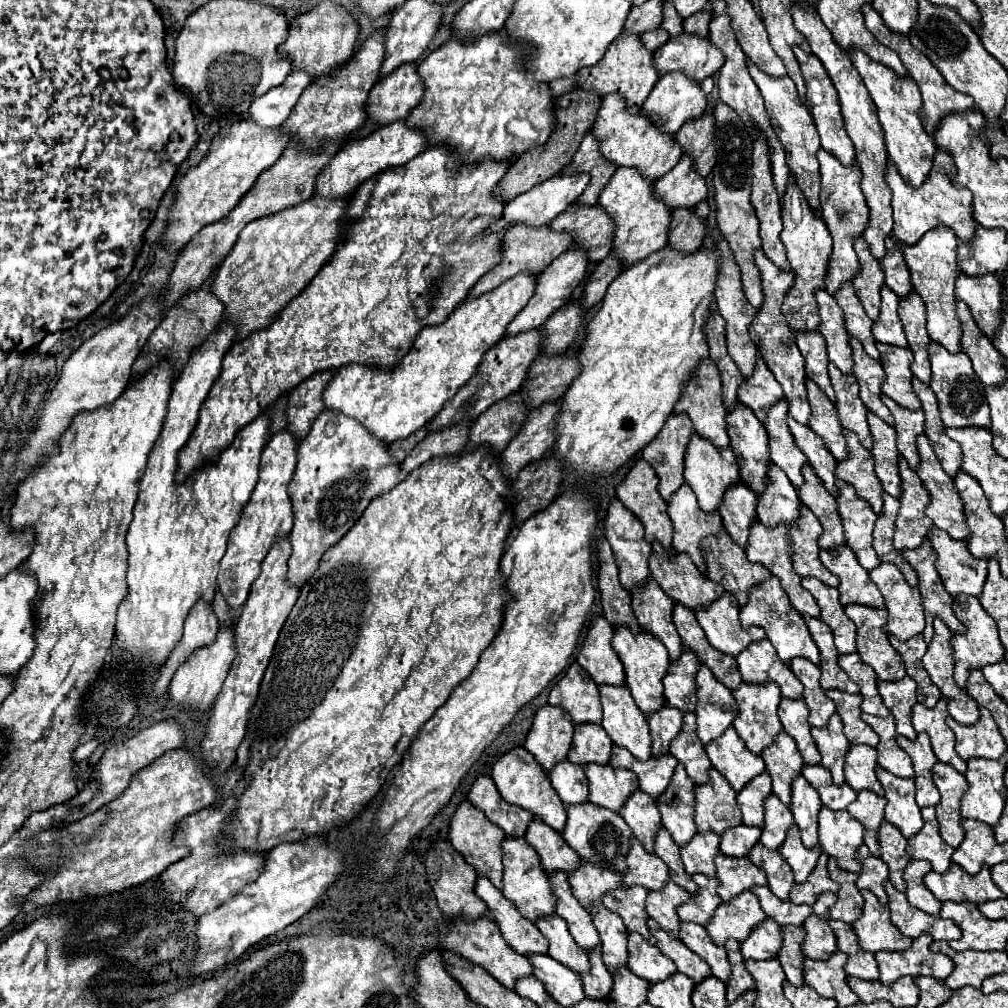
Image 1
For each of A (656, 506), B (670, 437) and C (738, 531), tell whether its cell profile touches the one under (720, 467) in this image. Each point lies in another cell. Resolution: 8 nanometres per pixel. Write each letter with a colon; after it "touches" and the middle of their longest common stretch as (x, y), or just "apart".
A: apart
B: touches (684, 458)
C: touches (725, 494)

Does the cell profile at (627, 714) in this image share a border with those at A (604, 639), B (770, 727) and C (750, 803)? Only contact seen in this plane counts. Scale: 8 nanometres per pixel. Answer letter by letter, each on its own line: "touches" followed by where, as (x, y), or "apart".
A: touches (611, 685)
B: apart
C: apart

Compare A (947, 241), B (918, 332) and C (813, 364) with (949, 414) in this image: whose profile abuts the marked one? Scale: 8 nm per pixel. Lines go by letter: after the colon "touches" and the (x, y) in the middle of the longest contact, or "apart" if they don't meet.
A: touches (944, 347)
B: touches (930, 362)
C: apart

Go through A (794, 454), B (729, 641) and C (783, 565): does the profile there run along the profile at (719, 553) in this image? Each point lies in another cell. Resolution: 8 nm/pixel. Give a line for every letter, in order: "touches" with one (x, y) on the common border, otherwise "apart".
A: apart
B: touches (735, 597)
C: touches (757, 563)

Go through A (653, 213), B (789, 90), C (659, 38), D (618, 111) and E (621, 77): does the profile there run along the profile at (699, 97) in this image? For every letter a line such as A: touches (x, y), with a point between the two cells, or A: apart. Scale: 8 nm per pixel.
A: apart
B: apart
C: apart
D: touches (655, 124)
E: touches (649, 93)

